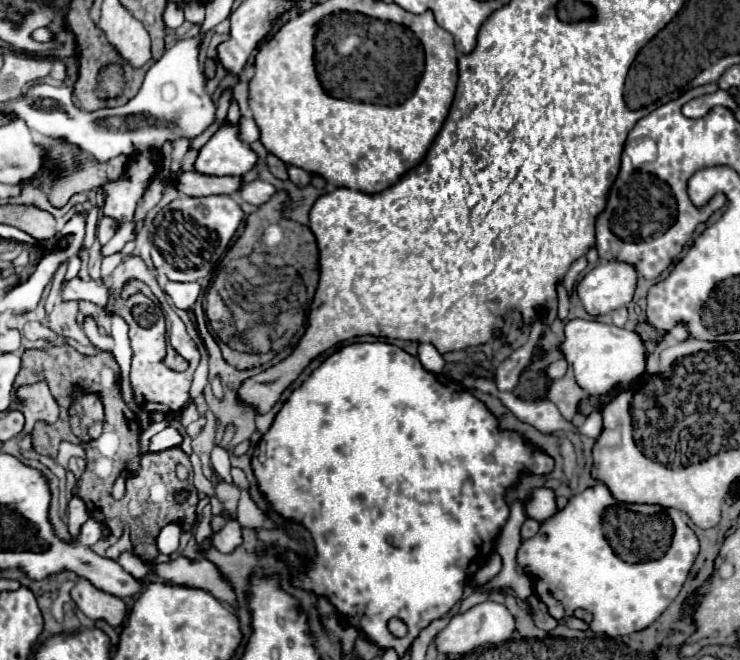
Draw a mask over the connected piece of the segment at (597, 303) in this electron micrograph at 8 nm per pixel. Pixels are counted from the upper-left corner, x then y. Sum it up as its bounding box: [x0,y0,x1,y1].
[575,261,637,315]

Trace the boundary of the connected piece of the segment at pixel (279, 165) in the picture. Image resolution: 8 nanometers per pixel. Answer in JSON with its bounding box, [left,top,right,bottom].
[267,155,287,179]

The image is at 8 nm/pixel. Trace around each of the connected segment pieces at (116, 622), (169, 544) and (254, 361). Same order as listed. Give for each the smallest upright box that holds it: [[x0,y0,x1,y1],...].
[[71,579,127,627],[157,521,183,555],[219,341,267,369]]

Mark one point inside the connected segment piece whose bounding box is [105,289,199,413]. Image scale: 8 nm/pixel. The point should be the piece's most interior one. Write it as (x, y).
(156, 389)

